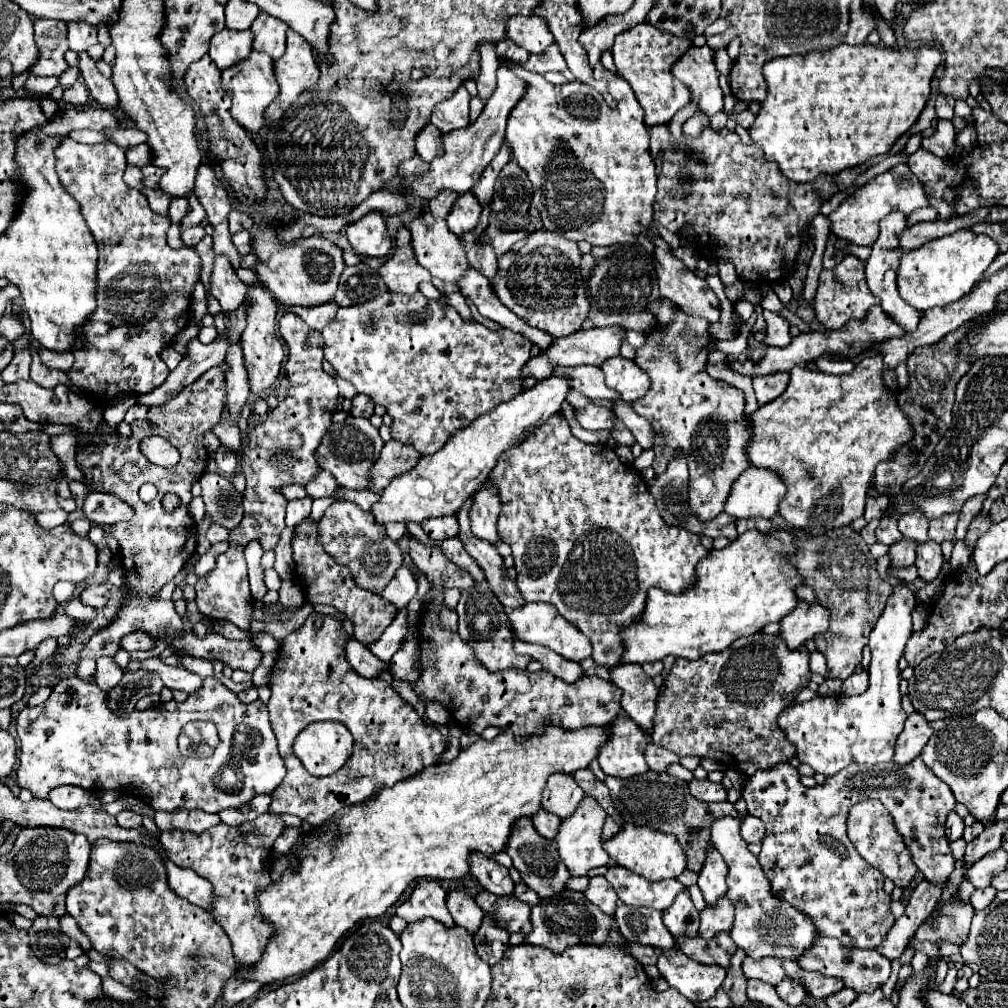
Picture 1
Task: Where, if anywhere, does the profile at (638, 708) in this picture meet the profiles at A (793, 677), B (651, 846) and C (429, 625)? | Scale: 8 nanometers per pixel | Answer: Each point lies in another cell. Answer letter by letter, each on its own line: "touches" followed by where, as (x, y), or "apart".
A: touches (655, 711)
B: apart
C: touches (619, 689)

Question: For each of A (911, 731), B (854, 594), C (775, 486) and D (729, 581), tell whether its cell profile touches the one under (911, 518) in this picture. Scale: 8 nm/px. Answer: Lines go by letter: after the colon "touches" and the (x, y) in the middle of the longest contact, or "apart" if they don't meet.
A: apart
B: apart
C: apart
D: apart

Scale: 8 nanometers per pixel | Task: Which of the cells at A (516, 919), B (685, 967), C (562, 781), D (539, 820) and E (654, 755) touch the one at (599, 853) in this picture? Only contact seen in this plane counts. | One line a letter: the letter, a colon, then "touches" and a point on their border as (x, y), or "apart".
A: apart
B: apart
C: touches (575, 809)
D: touches (558, 830)
E: apart

